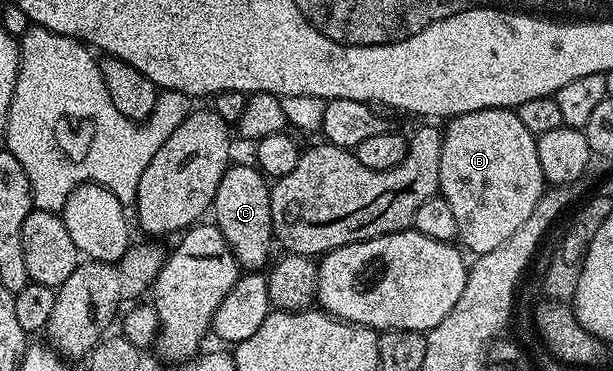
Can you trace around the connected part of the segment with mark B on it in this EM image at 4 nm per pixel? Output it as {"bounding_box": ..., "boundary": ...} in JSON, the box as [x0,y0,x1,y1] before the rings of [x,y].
{"bounding_box":[439,107,547,256],"boundary":[[[504,107],[454,115],[446,123],[441,136],[439,193],[455,213],[464,250],[473,251],[474,256],[491,253],[531,217],[531,209],[547,189],[543,169],[539,169],[537,140],[519,121],[516,110]]]}

